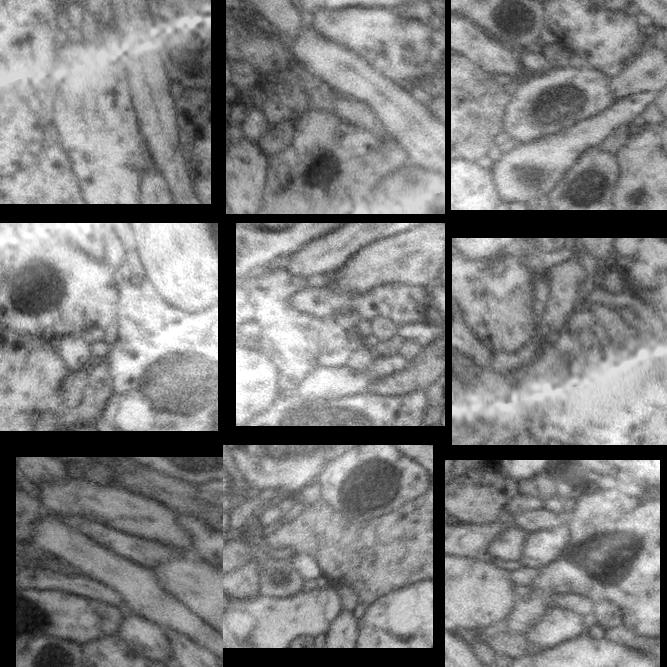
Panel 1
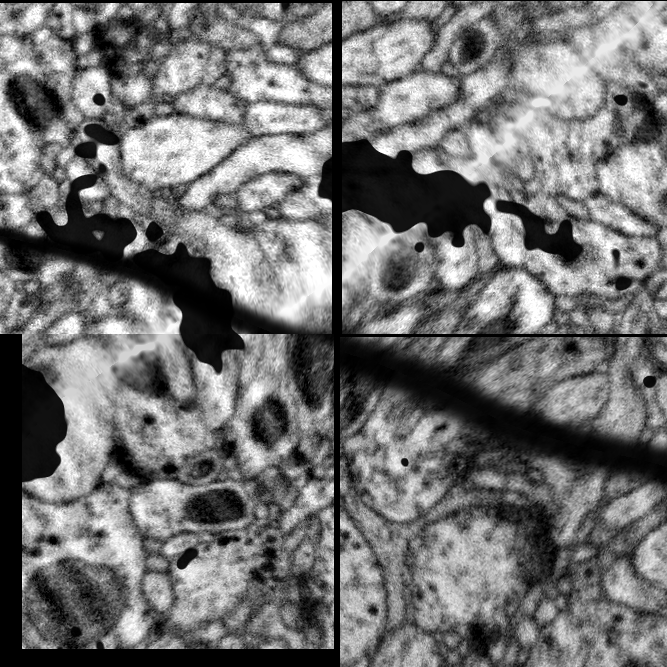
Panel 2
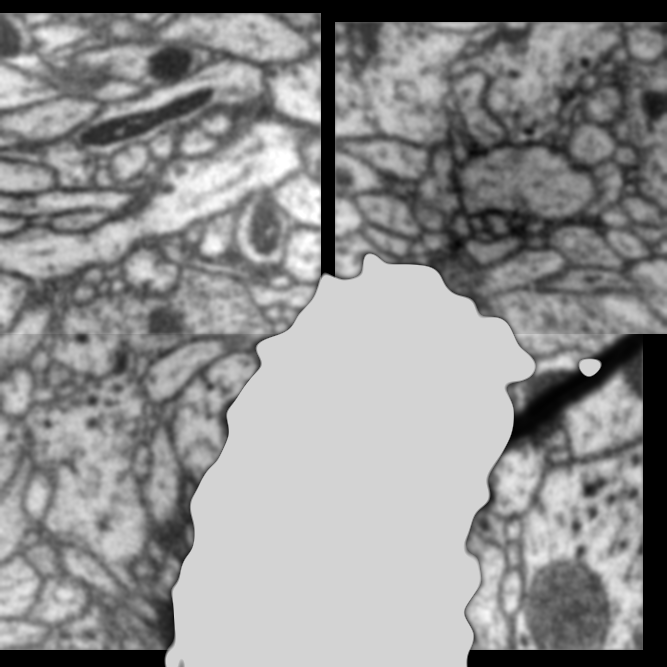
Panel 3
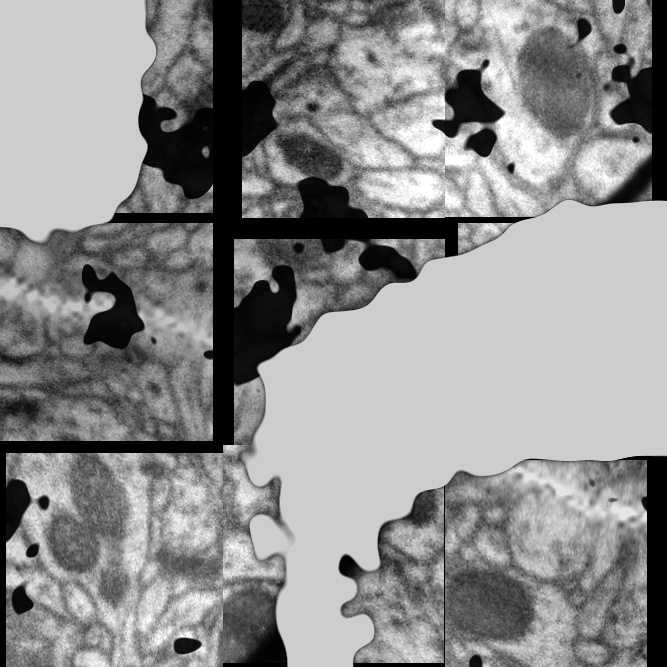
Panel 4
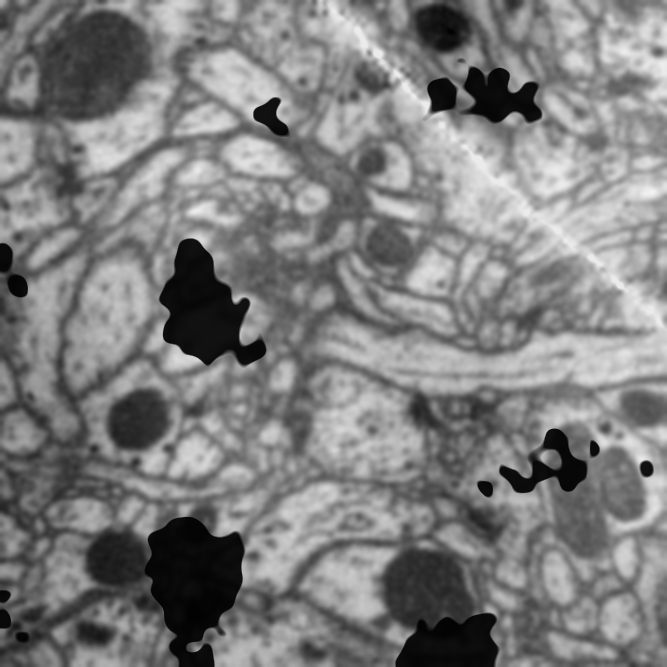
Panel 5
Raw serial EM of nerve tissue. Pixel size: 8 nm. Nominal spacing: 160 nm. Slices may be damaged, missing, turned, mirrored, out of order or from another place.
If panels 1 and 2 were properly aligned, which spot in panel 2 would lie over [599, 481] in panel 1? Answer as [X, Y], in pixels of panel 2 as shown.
[56, 21]

